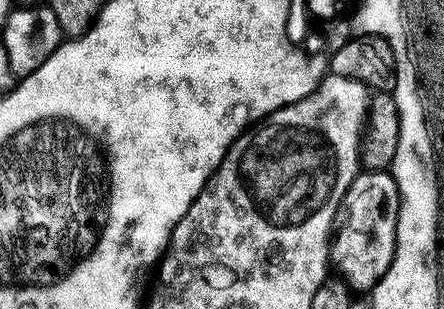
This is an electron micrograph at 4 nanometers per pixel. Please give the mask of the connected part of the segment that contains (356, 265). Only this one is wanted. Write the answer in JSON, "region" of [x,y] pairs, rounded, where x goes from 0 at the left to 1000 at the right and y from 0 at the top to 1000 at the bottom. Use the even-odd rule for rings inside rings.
{"region":[[[813,550],[802,583],[786,599],[775,628],[770,706],[743,773],[743,864],[795,945],[836,945],[847,913],[878,871],[892,816],[899,686],[896,599],[872,550]]]}

